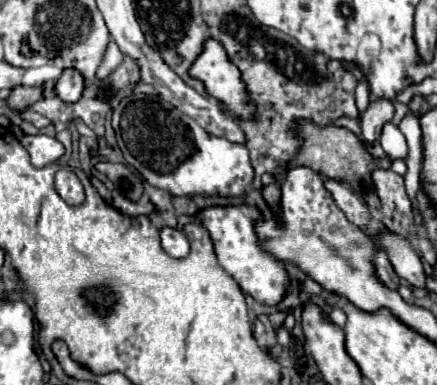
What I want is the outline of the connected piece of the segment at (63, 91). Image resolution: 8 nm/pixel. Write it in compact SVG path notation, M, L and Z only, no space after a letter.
M66 68L56 82L56 92L64 102L78 102L84 92L84 76L76 68Z

